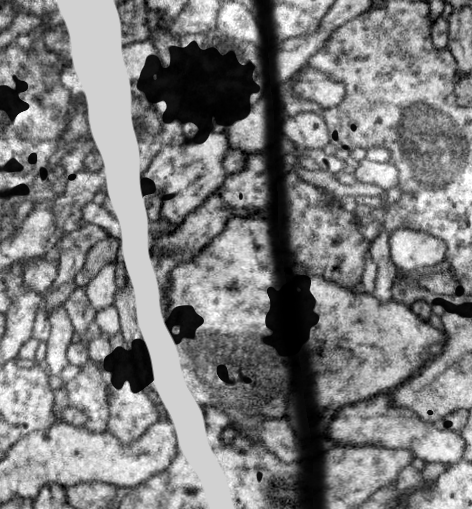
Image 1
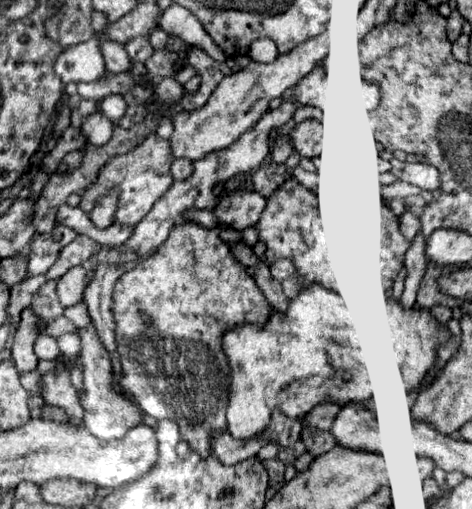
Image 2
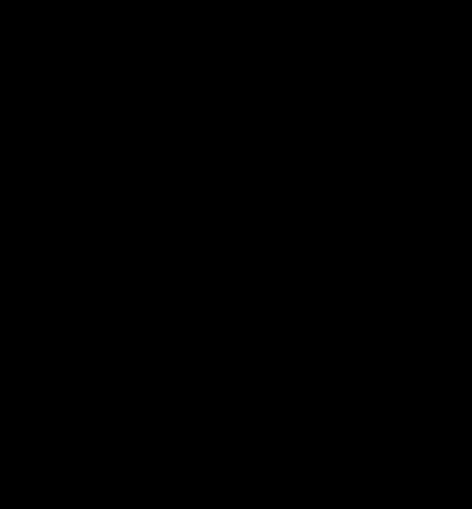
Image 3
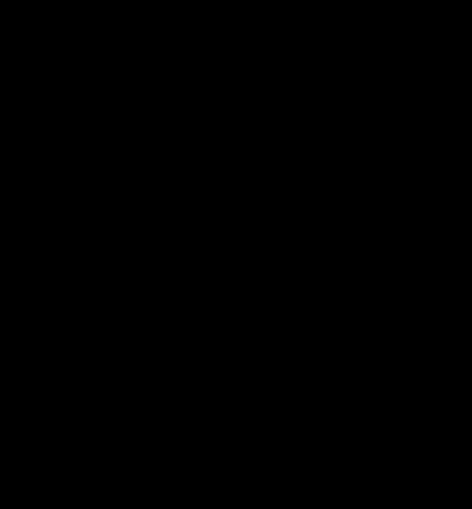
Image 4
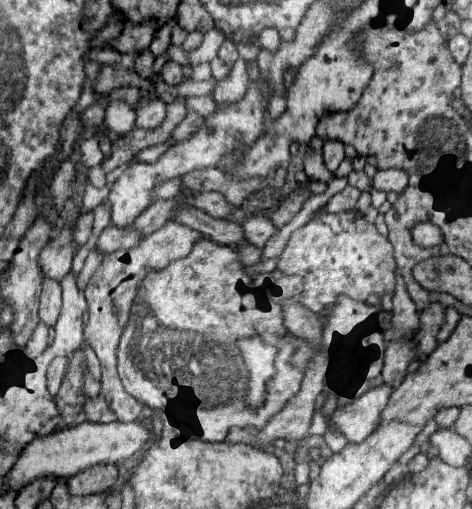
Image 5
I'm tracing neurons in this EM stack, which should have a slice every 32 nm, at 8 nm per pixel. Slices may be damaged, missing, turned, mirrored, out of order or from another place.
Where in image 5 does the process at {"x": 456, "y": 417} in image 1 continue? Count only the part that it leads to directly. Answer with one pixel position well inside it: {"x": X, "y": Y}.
{"x": 446, "y": 419}

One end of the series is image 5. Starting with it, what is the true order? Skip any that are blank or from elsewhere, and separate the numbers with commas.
5, 2, 1

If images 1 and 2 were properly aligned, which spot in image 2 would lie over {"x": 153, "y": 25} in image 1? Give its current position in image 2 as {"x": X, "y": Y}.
{"x": 97, "y": 25}

